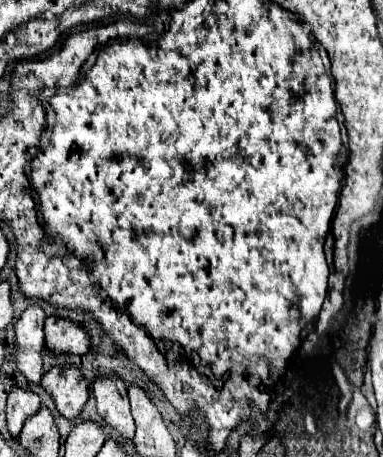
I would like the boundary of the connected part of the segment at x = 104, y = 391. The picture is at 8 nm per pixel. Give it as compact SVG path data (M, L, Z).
M99 378L93 384L93 392L97 398L97 414L115 428L125 440L133 440L135 422L129 410L127 388L119 378Z

